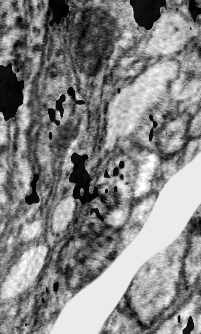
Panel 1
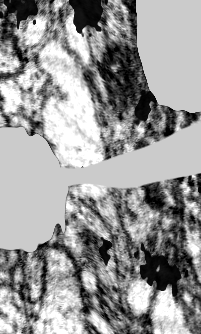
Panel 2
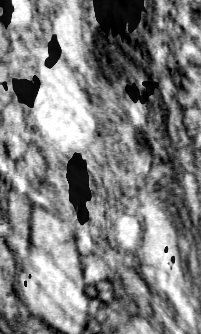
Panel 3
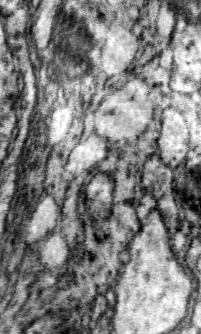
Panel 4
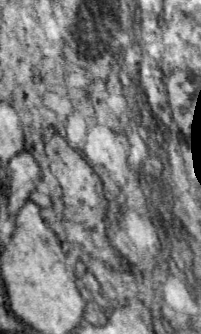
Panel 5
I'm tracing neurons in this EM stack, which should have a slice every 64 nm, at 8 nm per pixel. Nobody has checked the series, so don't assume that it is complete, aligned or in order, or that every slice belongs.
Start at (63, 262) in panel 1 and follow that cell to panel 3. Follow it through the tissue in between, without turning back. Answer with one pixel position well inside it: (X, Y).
(136, 289)

